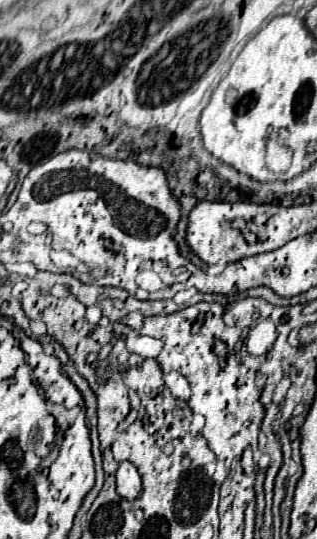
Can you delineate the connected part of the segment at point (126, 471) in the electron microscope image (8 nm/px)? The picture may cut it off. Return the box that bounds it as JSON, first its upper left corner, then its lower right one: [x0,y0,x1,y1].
[116,461,142,501]

